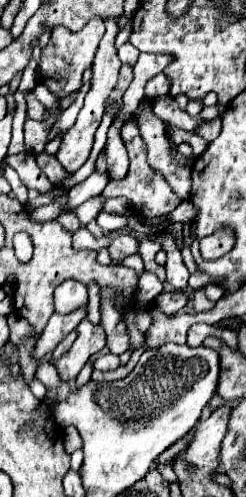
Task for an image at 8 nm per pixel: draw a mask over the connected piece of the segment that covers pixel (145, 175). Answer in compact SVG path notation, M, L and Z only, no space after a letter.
M134 116L128 118L128 122L124 124L124 144L128 148L128 156L130 156L130 170L128 174L122 178L122 180L110 180L104 188L104 196L124 196L130 200L132 208L136 214L142 214L145 218L152 218L160 216L160 214L168 214L172 212L182 200L172 192L170 184L158 174L154 172L148 164L146 164L146 148L144 148L144 142L140 138L140 132L136 128L136 120Z

